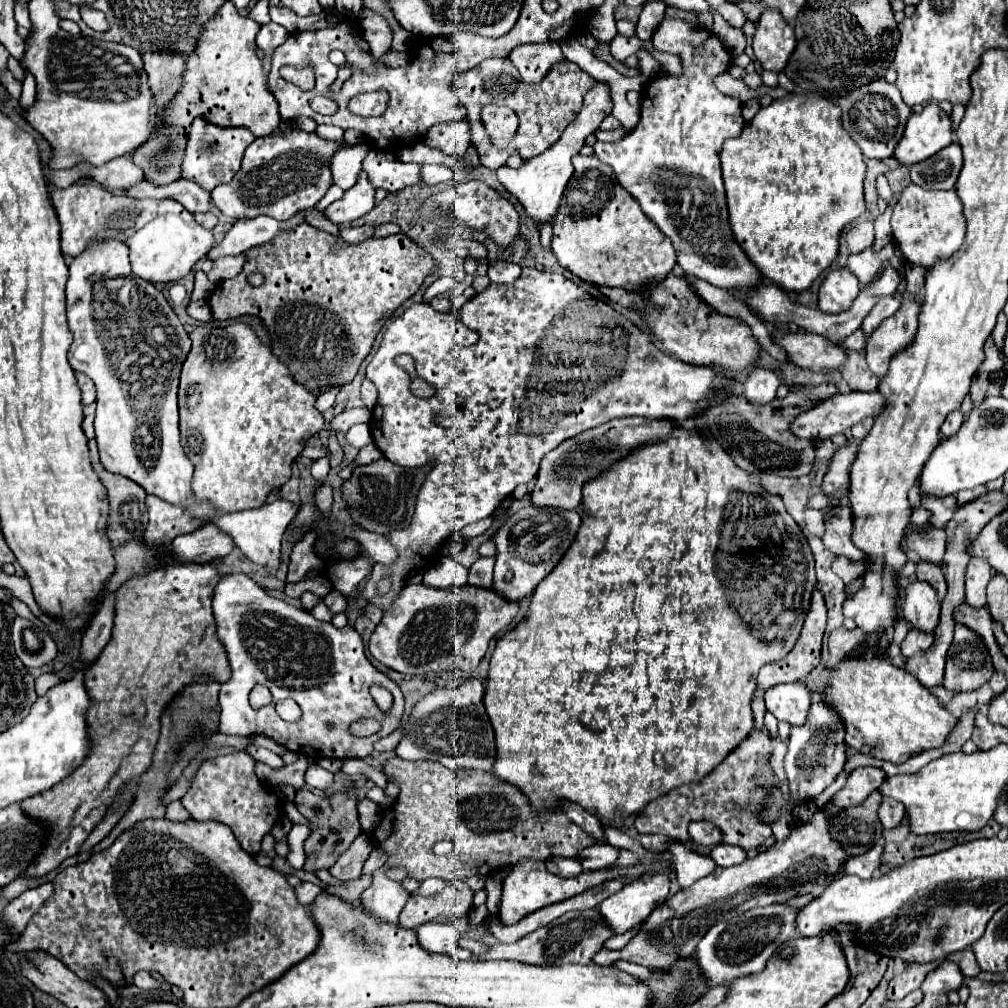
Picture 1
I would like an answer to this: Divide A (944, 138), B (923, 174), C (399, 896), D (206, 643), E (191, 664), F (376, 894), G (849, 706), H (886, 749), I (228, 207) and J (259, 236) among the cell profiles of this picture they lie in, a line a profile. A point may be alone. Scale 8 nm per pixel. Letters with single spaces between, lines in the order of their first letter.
A
B
C F
D E
G H
I
J

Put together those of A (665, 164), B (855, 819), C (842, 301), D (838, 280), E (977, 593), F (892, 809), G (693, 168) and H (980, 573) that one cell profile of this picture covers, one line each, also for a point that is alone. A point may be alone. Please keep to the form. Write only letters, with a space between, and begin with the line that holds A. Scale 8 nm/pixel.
A G
B
C D
E H
F

